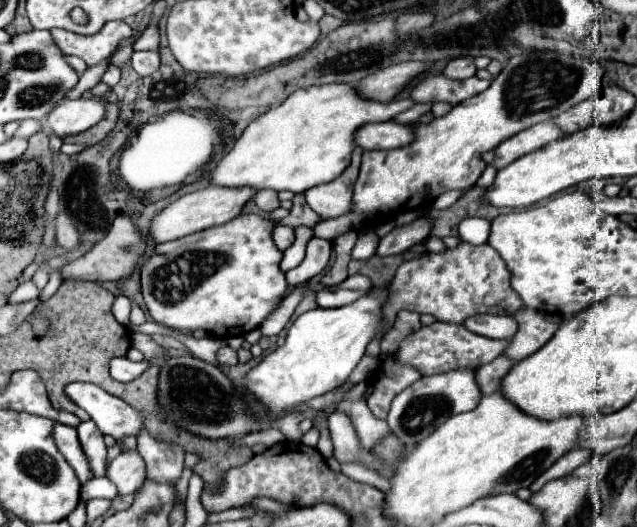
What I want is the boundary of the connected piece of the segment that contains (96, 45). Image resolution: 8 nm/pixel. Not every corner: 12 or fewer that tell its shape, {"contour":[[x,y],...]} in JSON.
{"contour":[[108,22],[98,34],[78,36],[54,28],[64,54],[88,66],[108,58],[120,40],[132,36],[124,22]]}

